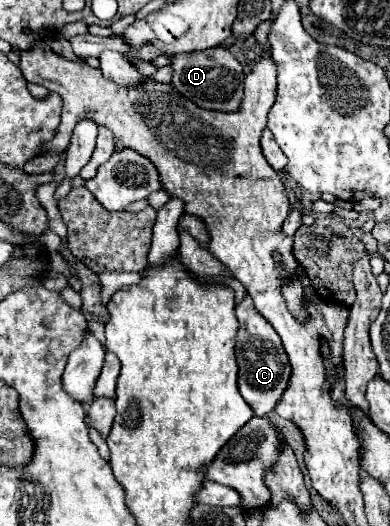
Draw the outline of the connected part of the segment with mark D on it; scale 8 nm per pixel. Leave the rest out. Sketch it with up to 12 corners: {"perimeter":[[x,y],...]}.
{"perimeter":[[226,48],[174,54],[172,86],[200,108],[236,112],[242,64]]}

